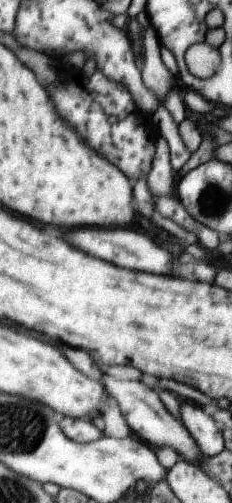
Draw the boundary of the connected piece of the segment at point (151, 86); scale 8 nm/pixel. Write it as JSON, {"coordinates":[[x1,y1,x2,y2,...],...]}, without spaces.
{"coordinates":[[151,25,144,28,144,47,146,47,146,57,143,57,145,64,142,69,144,87,148,91,152,91,160,101,160,99,166,99,166,93,172,91,172,85,176,83,176,76,164,66,160,58,162,45,158,41,155,29]]}

